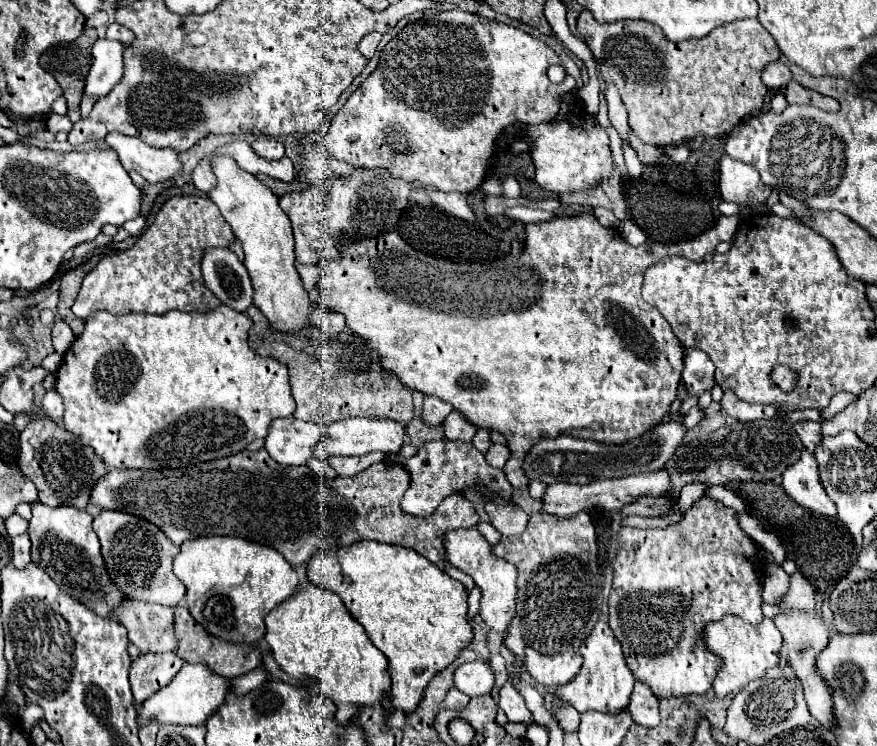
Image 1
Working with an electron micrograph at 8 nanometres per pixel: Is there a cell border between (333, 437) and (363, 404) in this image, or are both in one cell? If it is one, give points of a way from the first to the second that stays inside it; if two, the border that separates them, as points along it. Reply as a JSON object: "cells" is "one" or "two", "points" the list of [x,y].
{"cells":"two","points":[[323,427],[338,420],[353,417],[364,417],[370,420],[394,420],[394,422],[406,426]]}

